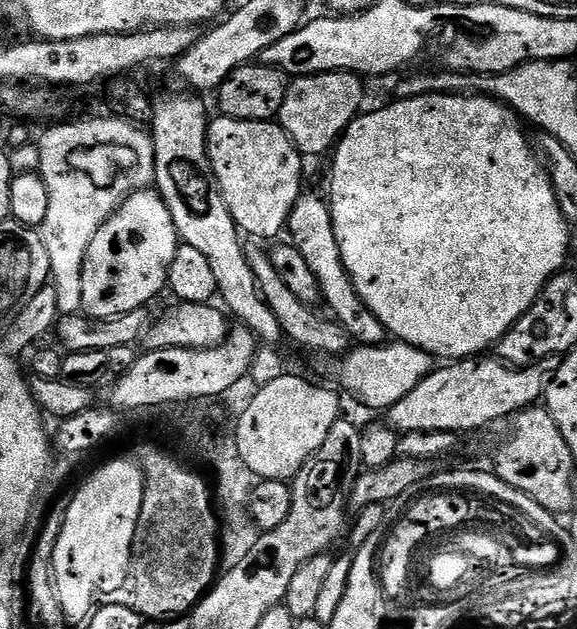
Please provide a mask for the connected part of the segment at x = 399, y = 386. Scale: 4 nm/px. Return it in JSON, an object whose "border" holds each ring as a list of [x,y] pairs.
{"border":[[[388,342],[382,347],[356,346],[338,360],[339,383],[355,399],[380,413],[401,401],[433,370],[432,356],[407,343]]]}

